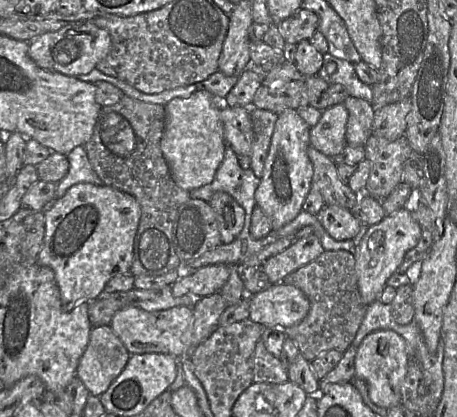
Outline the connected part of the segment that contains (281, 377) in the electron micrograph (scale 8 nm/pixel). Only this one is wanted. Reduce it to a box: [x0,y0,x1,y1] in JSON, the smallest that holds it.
[254,339,288,384]

